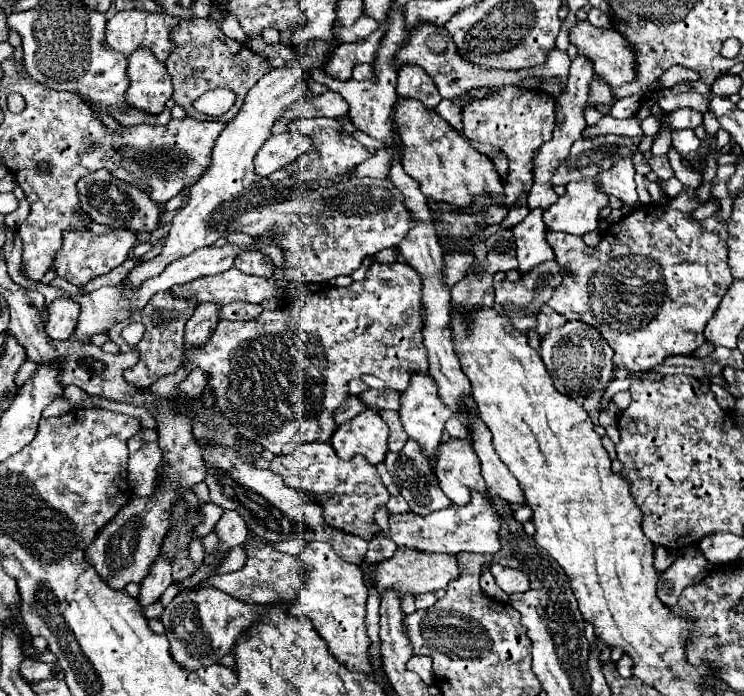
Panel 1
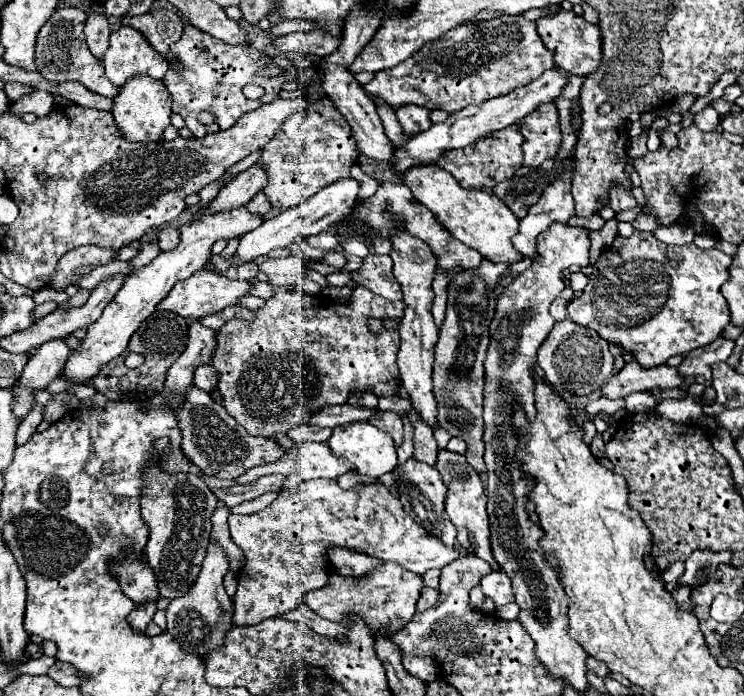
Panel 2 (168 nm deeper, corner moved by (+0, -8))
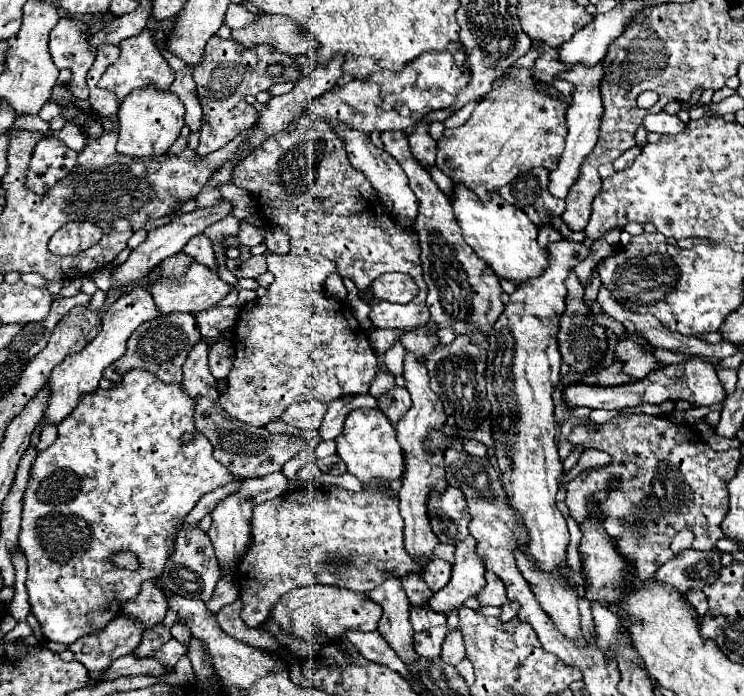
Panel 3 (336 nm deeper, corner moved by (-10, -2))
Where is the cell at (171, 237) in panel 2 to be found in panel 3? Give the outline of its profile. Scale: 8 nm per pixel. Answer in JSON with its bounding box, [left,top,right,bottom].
[182,234,218,272]

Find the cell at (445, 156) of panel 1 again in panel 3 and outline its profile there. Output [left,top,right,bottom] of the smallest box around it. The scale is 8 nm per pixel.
[452,186,548,286]

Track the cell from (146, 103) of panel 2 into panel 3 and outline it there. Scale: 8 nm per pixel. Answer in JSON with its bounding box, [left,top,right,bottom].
[116,90,184,160]

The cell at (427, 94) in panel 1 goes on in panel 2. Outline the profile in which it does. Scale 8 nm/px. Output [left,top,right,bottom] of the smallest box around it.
[396,104,432,136]

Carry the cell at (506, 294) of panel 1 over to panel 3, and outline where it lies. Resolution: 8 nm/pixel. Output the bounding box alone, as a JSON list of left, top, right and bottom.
[486,240,590,646]

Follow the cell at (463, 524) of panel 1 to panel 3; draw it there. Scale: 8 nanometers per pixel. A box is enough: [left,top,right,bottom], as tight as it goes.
[236,486,418,628]

